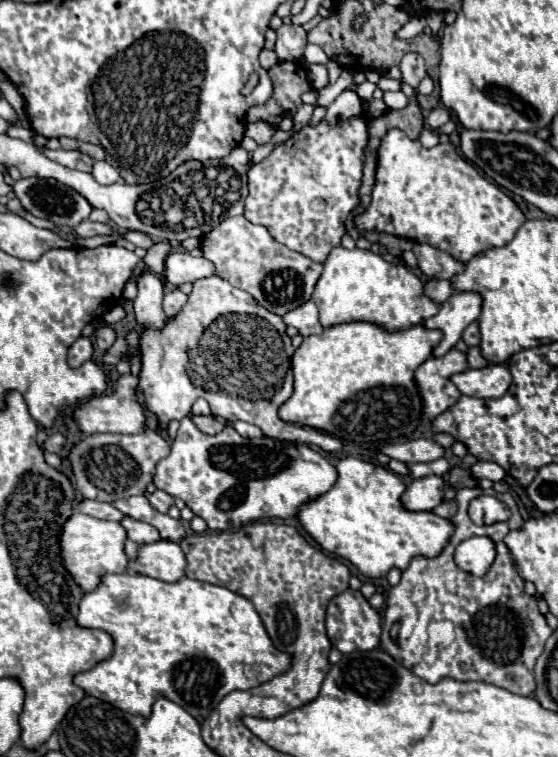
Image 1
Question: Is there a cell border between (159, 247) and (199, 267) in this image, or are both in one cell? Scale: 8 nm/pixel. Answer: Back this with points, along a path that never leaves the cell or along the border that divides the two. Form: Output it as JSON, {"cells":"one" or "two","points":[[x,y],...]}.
{"cells":"two","points":[[162,276],[162,273],[165,268],[165,259],[168,257],[168,254],[171,253],[171,251],[174,249]]}

